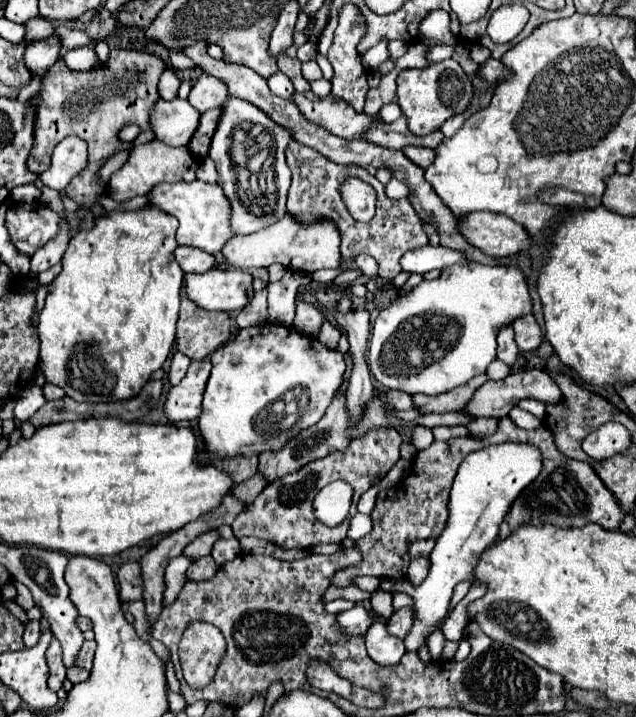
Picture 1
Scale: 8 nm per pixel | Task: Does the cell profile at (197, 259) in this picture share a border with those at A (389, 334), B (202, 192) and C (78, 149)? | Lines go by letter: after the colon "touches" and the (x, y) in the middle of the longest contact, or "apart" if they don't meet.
A: apart
B: touches (197, 248)
C: apart

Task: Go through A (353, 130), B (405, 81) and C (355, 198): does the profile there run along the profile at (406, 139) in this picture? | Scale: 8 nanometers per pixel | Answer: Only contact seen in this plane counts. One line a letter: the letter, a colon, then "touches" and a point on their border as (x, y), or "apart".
A: touches (370, 131)
B: touches (416, 133)
C: apart

